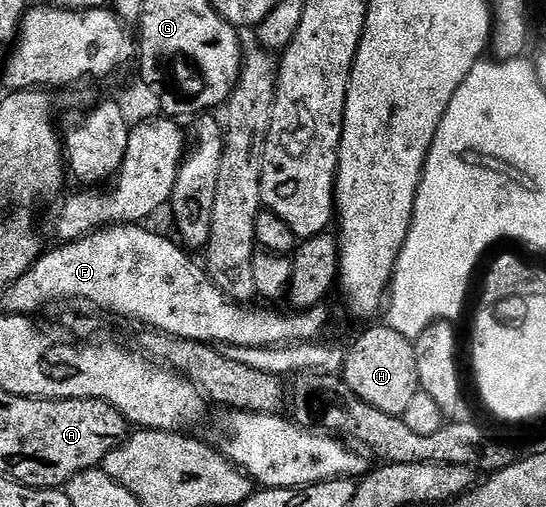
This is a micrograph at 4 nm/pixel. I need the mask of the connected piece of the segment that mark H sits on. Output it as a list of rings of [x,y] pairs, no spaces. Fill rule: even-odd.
[[[388,326],[381,327],[368,329],[354,345],[349,345],[341,377],[352,390],[352,394],[368,402],[368,406],[376,406],[376,410],[384,410],[384,414],[402,417],[412,398],[416,398],[420,391],[416,354],[413,343],[404,338],[404,334]]]

